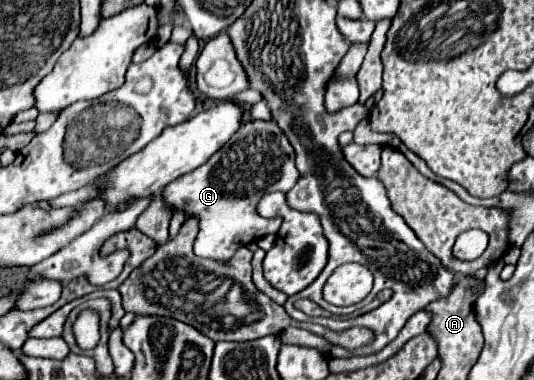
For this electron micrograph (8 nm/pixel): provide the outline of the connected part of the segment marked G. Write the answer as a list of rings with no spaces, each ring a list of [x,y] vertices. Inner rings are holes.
[[[249,121],[243,123],[207,163],[169,183],[163,189],[163,199],[173,209],[183,209],[187,215],[199,217],[195,253],[205,259],[225,261],[231,259],[241,245],[279,231],[281,217],[263,219],[255,213],[255,205],[267,193],[287,193],[297,179],[295,153],[285,133],[273,121]]]

